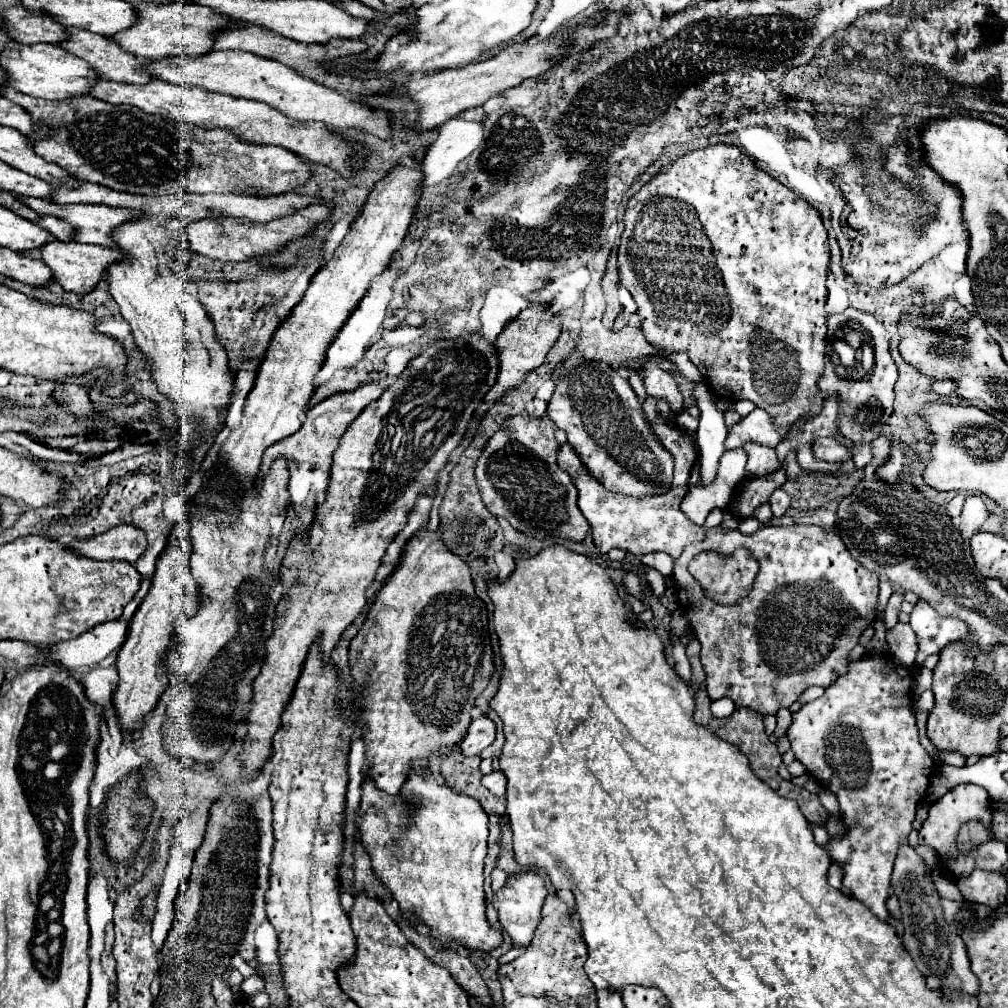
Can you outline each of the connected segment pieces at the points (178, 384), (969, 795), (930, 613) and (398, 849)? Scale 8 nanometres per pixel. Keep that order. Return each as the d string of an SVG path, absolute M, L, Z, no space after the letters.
M77 180L79 182L79 186L73 186L73 188L69 188L69 186L65 186L65 184L59 184L59 186L53 186L53 190L51 190L51 202L59 202L59 204L69 204L69 202L83 202L83 204L105 204L105 206L115 206L115 208L131 208L131 210L135 210L137 212L137 216L135 218L131 218L131 220L127 220L127 222L123 222L121 226L117 226L113 232L111 232L111 238L113 238L113 248L115 250L119 250L119 252L123 252L125 254L125 258L123 260L117 260L117 262L113 262L109 268L107 268L107 272L105 272L105 276L107 276L107 282L109 282L109 292L111 292L111 296L113 296L113 300L119 304L119 308L121 308L121 314L123 314L123 318L129 322L129 326L131 326L131 332L133 332L133 338L135 338L135 342L137 342L137 346L145 352L145 356L147 356L147 364L149 364L149 370L151 370L151 378L155 380L155 384L157 384L157 388L159 388L159 392L161 394L167 394L173 402L175 402L175 412L177 412L177 416L181 416L187 424L185 426L181 426L179 428L179 432L181 432L181 436L183 438L187 438L185 442L193 442L193 440L199 440L199 444L201 444L201 438L203 438L203 430L213 430L213 428L217 428L219 426L219 410L223 408L223 406L227 406L229 404L229 394L231 394L231 390L233 390L233 380L231 380L231 376L229 376L229 368L227 368L227 354L225 354L225 348L215 340L215 330L213 330L213 322L209 320L209 316L207 316L207 312L205 312L205 308L203 308L203 304L193 296L193 294L189 294L189 292L185 292L185 288L177 282L177 276L175 276L175 272L171 270L171 266L169 266L169 262L171 260L183 260L185 264L189 262L189 248L187 248L187 242L185 242L185 234L175 234L173 232L173 224L171 222L175 222L175 220L183 220L183 226L185 224L189 224L189 222L193 222L193 220L201 220L201 218L215 218L215 216L223 216L223 214L227 214L227 216L233 216L233 218L247 218L247 220L253 220L253 222L269 222L271 218L277 218L277 216L283 216L283 214L291 214L291 210L295 210L295 206L307 206L307 204L325 204L325 202L321 202L321 200L317 200L317 198L313 198L313 196L303 196L303 194L295 194L295 192L287 192L287 194L277 194L277 196L245 196L245 194L191 194L191 192L183 192L183 190L179 190L179 192L175 192L175 194L171 194L171 196L141 196L141 194L127 194L127 192L117 192L117 190L111 190L111 188L105 188L105 186L97 186L97 184L93 184L93 182L83 182L83 180Z
M963 784L957 786L955 790L947 792L943 798L939 798L931 808L929 808L929 816L923 822L923 828L919 832L919 842L921 844L929 844L931 848L935 848L941 856L941 860L945 860L945 866L955 874L955 876L967 876L971 874L971 862L957 862L959 858L959 848L957 848L957 834L959 828L971 820L981 822L985 828L991 826L991 806L989 806L989 798L987 792L983 788L977 788L973 784Z
M919 600L911 612L911 628L917 634L917 666L923 666L925 658L931 654L941 652L949 642L961 640L967 634L967 624L955 616L941 616L937 610L927 602Z
M433 768L423 770L423 774L411 770L401 792L395 796L375 788L371 778L363 778L361 808L357 810L357 816L361 818L361 824L357 826L361 844L371 858L375 874L391 890L403 916L413 920L421 934L431 936L437 948L443 948L447 940L457 940L467 948L483 952L491 952L501 946L501 932L493 930L485 918L483 860L487 856L489 830L487 814L475 798L457 794L437 776Z

